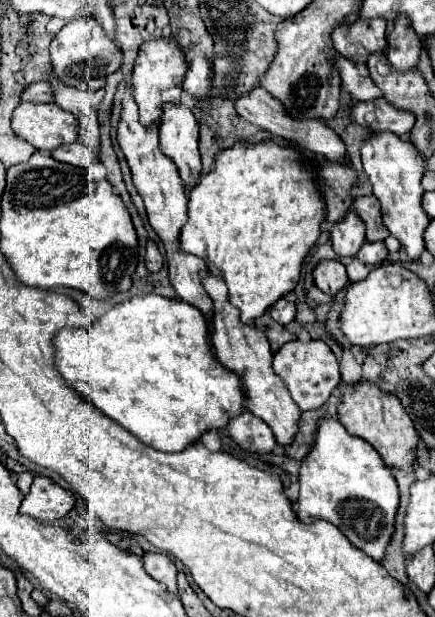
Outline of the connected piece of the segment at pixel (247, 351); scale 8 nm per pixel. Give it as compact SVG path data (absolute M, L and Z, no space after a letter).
M207 272L207 276L203 276L203 286L207 290L207 294L213 300L213 308L215 308L215 316L213 316L213 348L215 348L215 356L217 360L229 370L235 372L243 384L243 392L247 394L245 398L245 406L251 414L259 416L275 434L279 444L289 444L291 436L295 434L295 424L301 416L299 406L291 400L283 380L279 382L279 376L275 376L273 368L271 368L271 348L269 342L265 338L265 334L257 334L255 328L239 324L239 310L235 306L229 304L227 300L227 288L223 284L223 280L215 280L215 276L211 276Z

